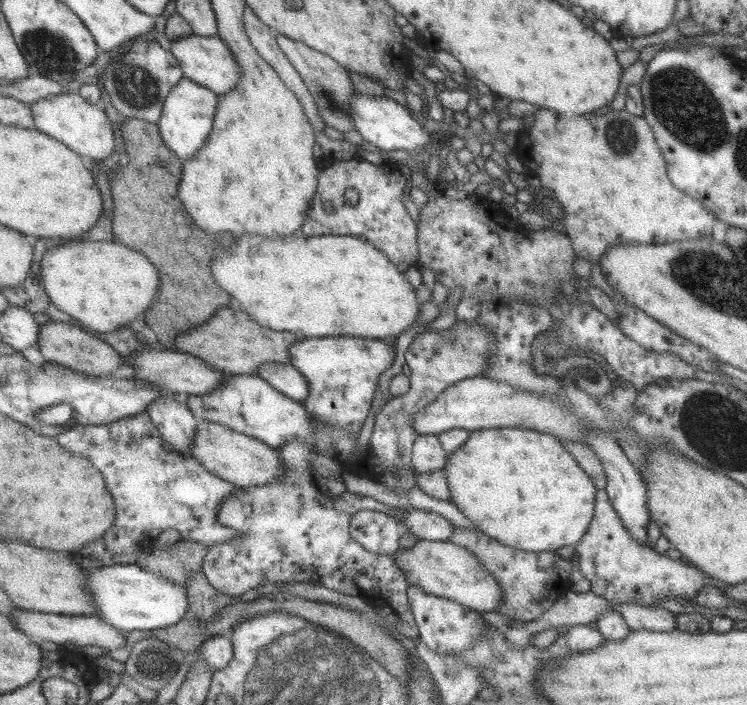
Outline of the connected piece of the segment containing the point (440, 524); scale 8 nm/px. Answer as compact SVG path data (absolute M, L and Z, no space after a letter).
M409 509L399 520L416 538L430 541L447 541L452 535L452 526L439 514L419 509Z

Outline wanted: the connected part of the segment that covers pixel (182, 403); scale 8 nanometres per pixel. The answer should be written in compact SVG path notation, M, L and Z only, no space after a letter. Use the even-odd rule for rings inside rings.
M167 393L154 400L146 411L175 452L193 456L192 446L200 420L184 398L180 399L176 393Z

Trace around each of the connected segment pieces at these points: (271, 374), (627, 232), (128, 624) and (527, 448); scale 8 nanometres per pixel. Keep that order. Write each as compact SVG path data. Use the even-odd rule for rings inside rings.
M266 362L258 370L258 375L272 384L279 392L297 402L303 402L308 397L310 391L308 380L291 363Z
M539 108L533 113L532 119L532 129L524 132L513 151L522 160L525 169L539 180L540 187L552 190L553 200L563 207L565 234L578 258L595 263L601 253L611 246L633 242L667 244L711 237L711 226L717 221L716 218L697 200L671 185L663 155L643 118L630 114L624 108L612 109L601 115L586 112L561 116L547 108ZM559 118L561 130L556 128Z
M118 564L90 569L86 574L96 615L125 633L131 630L162 629L173 626L190 616L188 590L171 582L160 573L151 572L138 564Z
M519 427L507 428L484 428L470 431L467 440L463 442L463 446L459 446L459 450L446 454L444 464L444 473L446 476L447 488L449 489L448 500L453 503L469 522L473 523L477 531L481 531L489 538L495 539L497 542L510 546L511 548L524 550L527 552L544 551L548 555L552 555L553 551L561 546L573 545L585 534L586 526L589 524L593 516L594 492L596 486L591 479L579 468L579 465L573 460L573 457L561 447L558 438L542 432L523 429Z

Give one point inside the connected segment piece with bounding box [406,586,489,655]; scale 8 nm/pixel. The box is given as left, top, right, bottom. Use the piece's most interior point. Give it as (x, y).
(446, 627)

